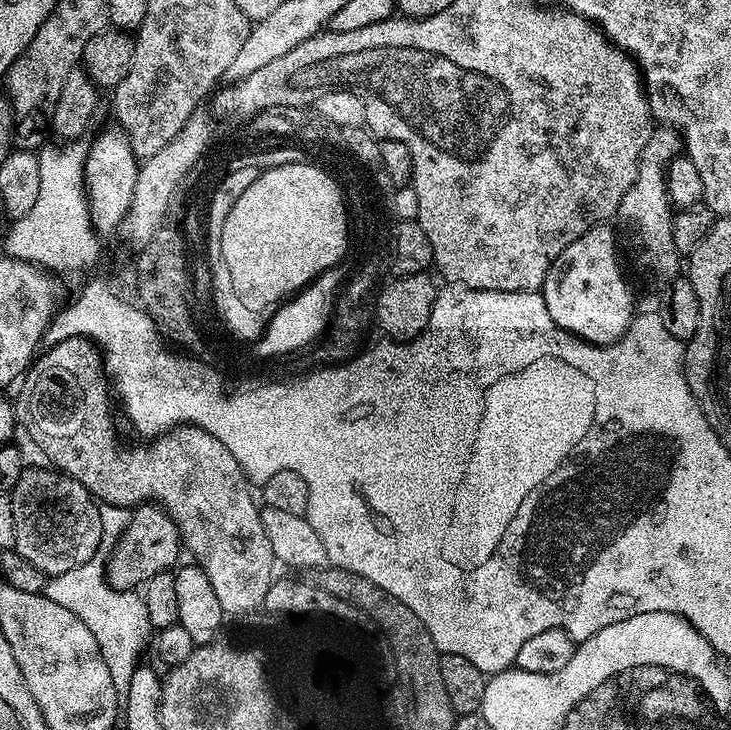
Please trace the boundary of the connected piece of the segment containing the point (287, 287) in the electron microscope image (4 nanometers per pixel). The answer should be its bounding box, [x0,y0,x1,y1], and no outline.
[222,163,344,302]

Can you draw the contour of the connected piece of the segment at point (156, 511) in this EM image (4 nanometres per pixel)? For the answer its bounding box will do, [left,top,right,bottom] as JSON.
[107,502,182,590]

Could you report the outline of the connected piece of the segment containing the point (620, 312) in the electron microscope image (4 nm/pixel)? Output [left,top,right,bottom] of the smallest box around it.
[542,223,637,344]

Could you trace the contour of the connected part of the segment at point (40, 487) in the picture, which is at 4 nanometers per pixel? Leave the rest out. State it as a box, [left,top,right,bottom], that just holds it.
[10,467,103,578]

